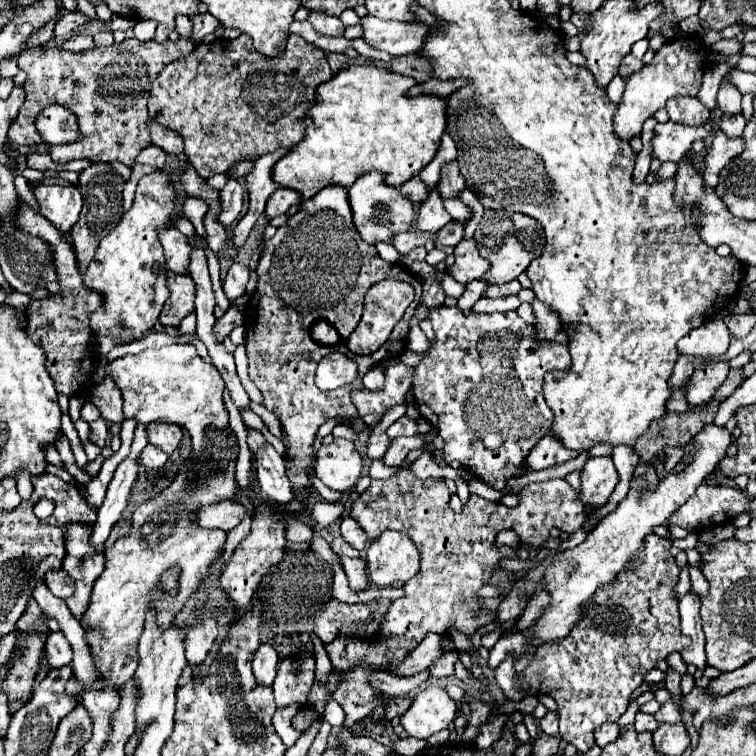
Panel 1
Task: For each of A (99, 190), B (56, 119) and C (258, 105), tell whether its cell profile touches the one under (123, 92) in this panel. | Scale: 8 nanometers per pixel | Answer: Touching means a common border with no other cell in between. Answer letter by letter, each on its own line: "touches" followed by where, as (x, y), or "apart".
A: touches (101, 161)
B: touches (67, 109)
C: touches (149, 98)

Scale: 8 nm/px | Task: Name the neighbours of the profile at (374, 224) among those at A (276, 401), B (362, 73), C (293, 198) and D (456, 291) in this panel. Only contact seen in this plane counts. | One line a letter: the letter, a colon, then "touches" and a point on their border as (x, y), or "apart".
A: touches (353, 222)
B: touches (377, 171)
C: apart
D: apart

